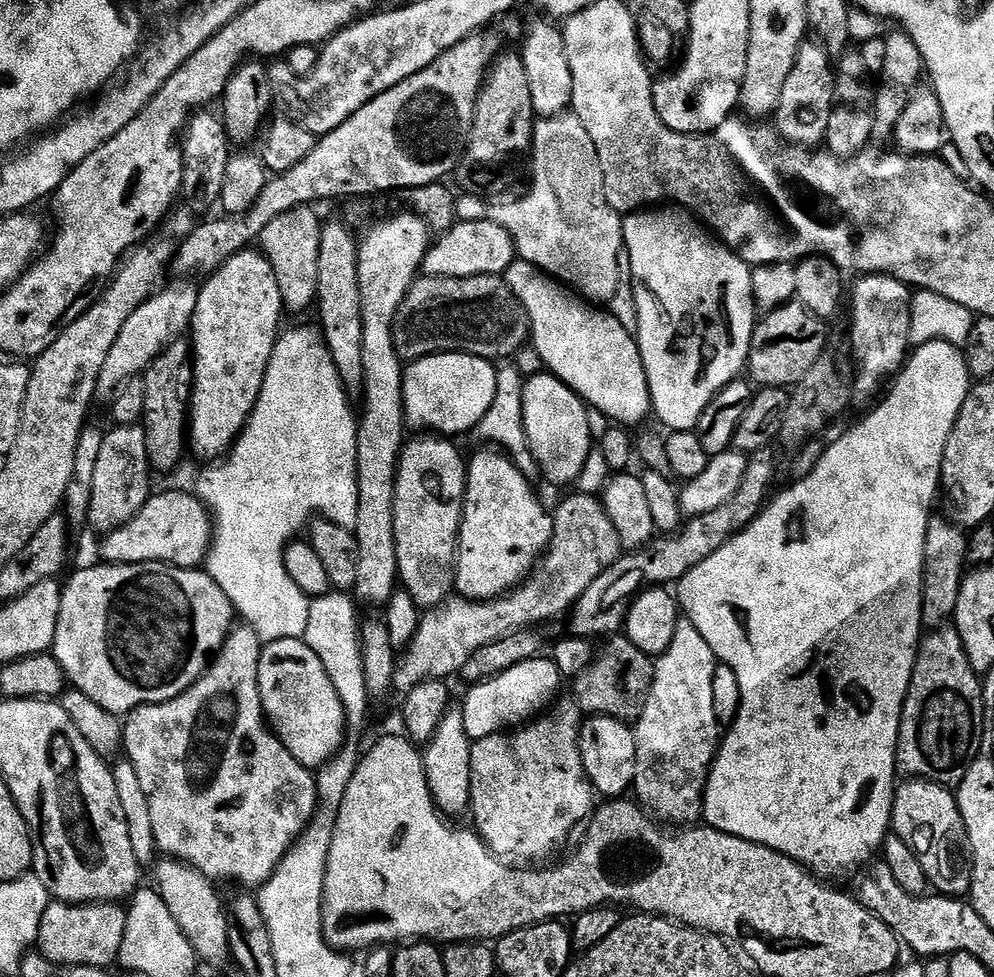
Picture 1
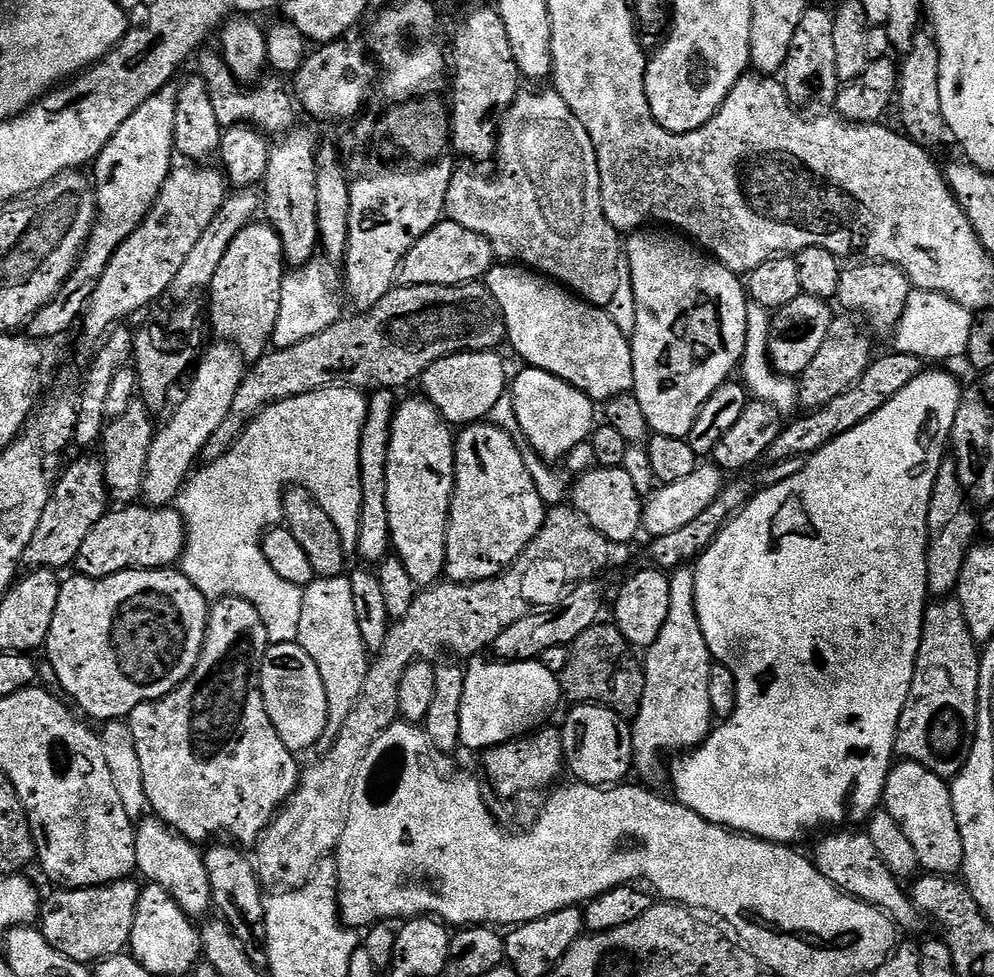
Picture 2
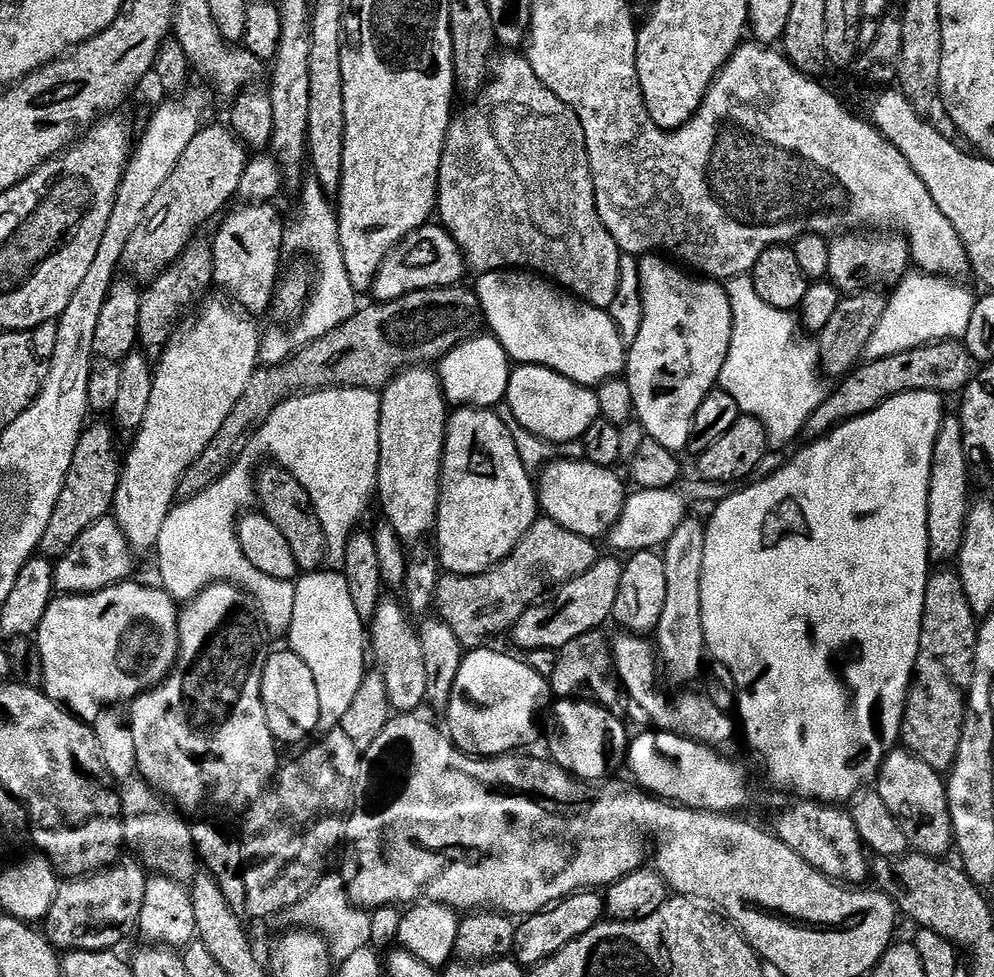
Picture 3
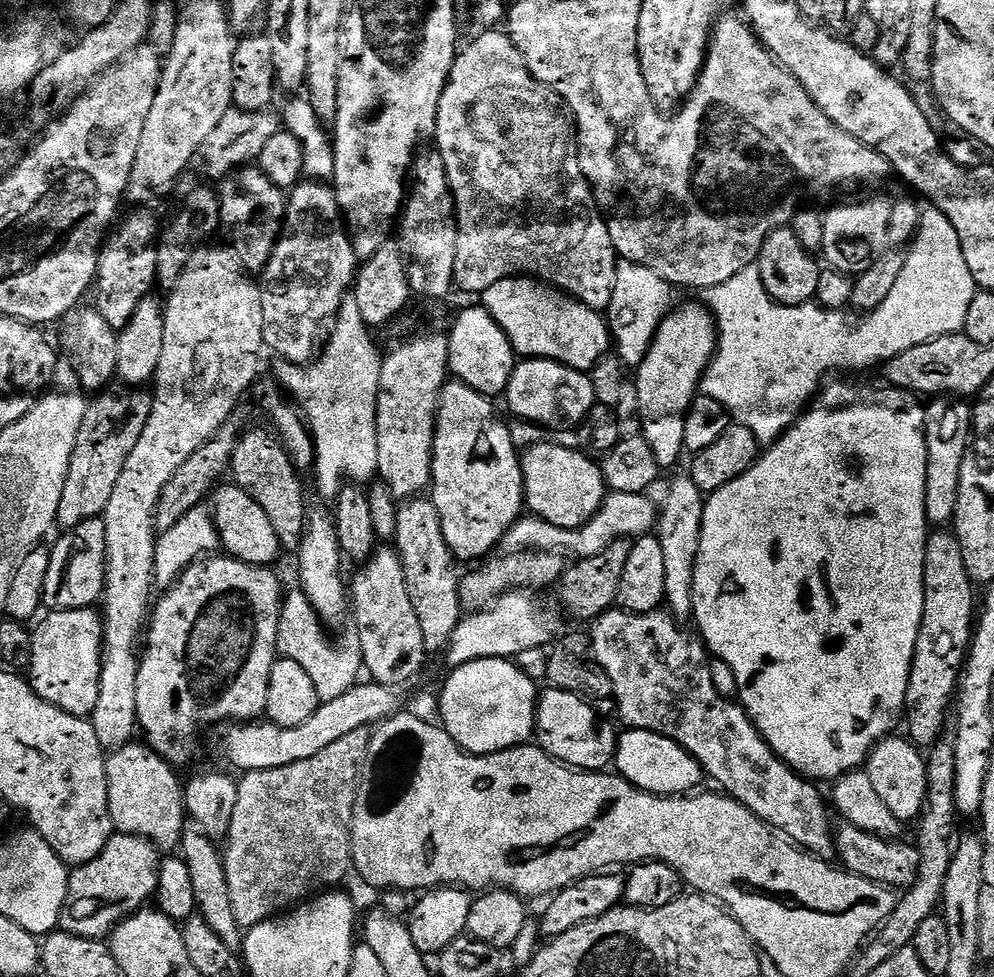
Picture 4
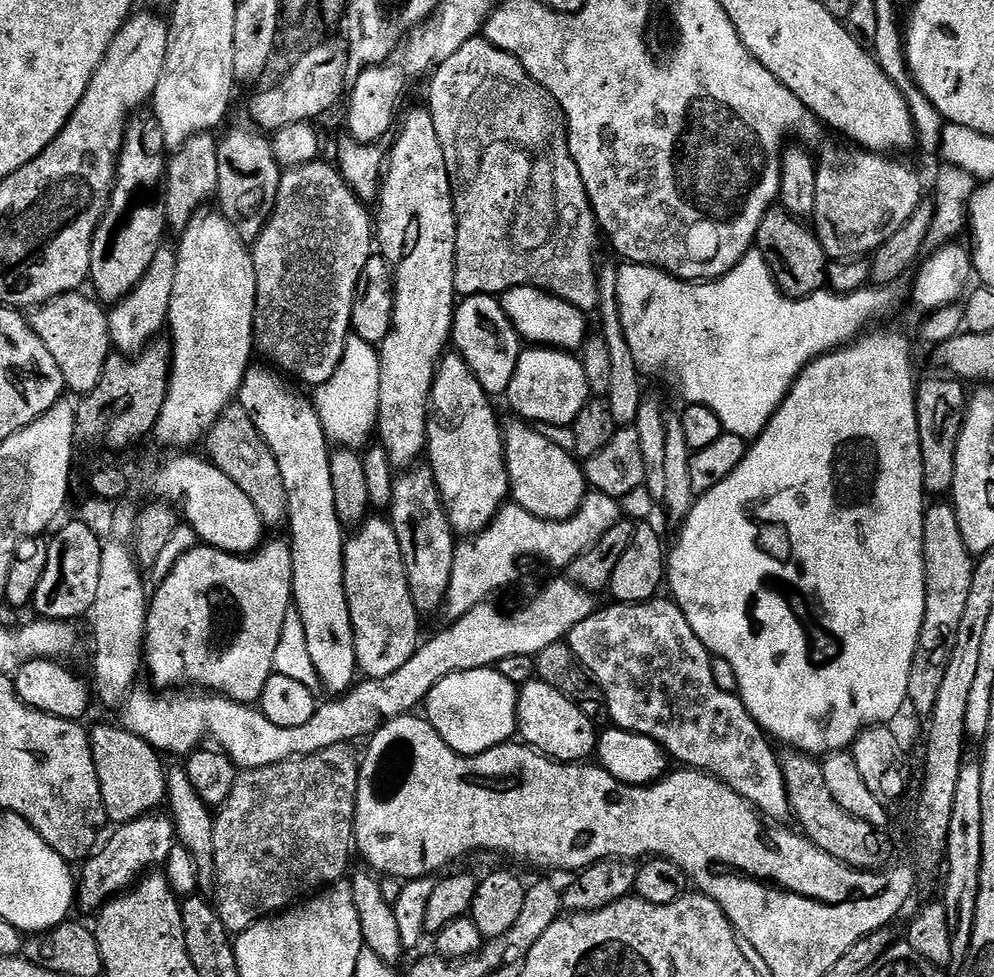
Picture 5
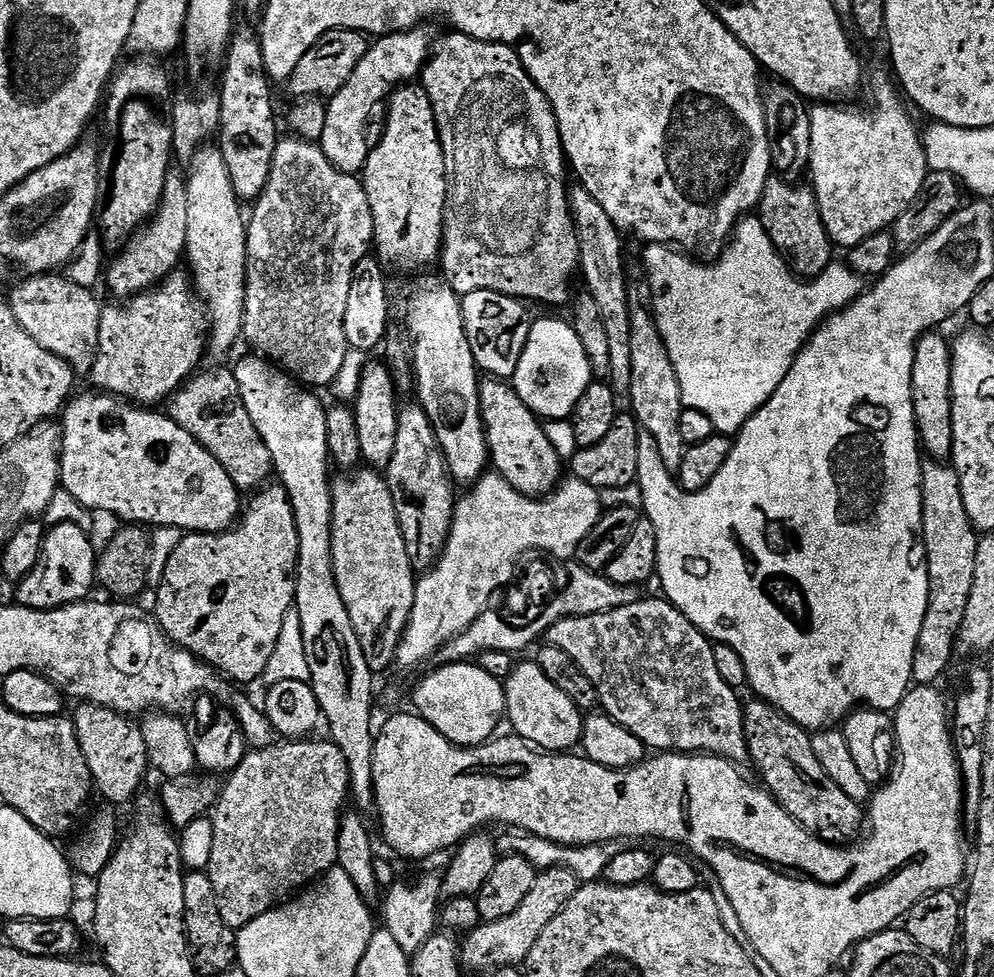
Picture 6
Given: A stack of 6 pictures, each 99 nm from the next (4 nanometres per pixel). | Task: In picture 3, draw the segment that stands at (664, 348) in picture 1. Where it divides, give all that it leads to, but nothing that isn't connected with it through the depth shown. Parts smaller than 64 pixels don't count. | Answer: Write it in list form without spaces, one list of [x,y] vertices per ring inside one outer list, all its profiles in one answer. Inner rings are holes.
[[[645,254],[639,257],[638,263],[640,297],[644,307],[642,326],[638,330],[638,338],[634,338],[634,342],[626,352],[626,379],[632,392],[633,411],[649,439],[658,442],[671,452],[680,454],[688,447],[694,414],[709,393],[717,387],[720,371],[730,350],[732,337],[730,298],[723,283],[711,278],[701,278],[677,266],[663,255]]]

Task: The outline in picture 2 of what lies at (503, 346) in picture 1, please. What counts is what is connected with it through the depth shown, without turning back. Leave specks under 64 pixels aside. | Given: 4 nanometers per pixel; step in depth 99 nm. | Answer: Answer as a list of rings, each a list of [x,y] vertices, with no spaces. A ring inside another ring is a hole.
[[[484,282],[455,286],[397,286],[390,294],[386,294],[386,298],[382,298],[382,302],[378,302],[378,306],[363,314],[352,315],[356,316],[345,315],[320,334],[306,338],[288,349],[269,350],[261,360],[255,361],[234,394],[230,414],[226,414],[222,426],[210,434],[210,442],[206,442],[202,453],[203,463],[213,464],[222,458],[233,448],[237,438],[249,431],[257,414],[271,404],[277,404],[279,400],[310,394],[320,388],[401,390],[411,380],[419,381],[434,362],[453,356],[455,352],[490,352],[499,349],[499,344],[503,345],[508,335],[504,312]]]

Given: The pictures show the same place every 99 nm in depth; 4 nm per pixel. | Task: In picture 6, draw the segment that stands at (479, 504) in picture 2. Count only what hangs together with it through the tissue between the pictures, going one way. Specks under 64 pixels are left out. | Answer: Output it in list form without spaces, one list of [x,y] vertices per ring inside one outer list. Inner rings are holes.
[[[439,283],[422,285],[408,304],[407,339],[412,343],[410,359],[414,396],[420,407],[426,410],[430,426],[434,426],[434,434],[448,463],[448,475],[457,485],[472,486],[485,475],[490,464],[488,439],[480,409],[482,373],[476,366],[464,329],[461,297],[448,283]]]

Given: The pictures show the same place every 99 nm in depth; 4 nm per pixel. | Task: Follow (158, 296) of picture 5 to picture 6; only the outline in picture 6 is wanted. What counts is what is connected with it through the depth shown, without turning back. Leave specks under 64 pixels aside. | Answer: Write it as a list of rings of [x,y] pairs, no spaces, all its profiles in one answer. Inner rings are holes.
[[[169,175],[160,208],[148,221],[139,239],[123,255],[113,259],[116,260],[113,264],[111,261],[107,265],[106,284],[108,280],[109,290],[120,299],[117,301],[131,302],[153,291],[171,272],[177,271],[185,259],[188,251],[186,229],[190,227],[190,198],[185,177],[176,175]]]

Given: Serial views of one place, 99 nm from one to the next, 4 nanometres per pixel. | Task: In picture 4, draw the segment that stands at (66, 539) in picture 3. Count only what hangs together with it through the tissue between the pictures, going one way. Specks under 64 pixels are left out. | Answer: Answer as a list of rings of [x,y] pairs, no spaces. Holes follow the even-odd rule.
[[[112,386],[88,400],[88,409],[78,430],[78,442],[74,442],[74,454],[70,454],[70,470],[66,474],[66,486],[62,486],[62,502],[58,502],[56,523],[61,529],[67,530],[87,520],[103,517],[106,506],[110,506],[110,494],[114,494],[114,485],[122,474],[122,466],[126,466],[130,450],[134,450],[138,438],[142,438],[142,430],[146,430],[146,418],[150,418],[151,409],[151,391],[140,386]]]

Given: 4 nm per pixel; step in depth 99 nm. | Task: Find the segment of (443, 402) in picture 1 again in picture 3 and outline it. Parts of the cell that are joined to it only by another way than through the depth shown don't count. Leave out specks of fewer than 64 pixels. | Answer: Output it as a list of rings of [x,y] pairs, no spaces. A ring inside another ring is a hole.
[[[480,335],[469,336],[438,361],[440,389],[449,405],[492,408],[508,395],[508,379],[512,377],[513,369],[508,351],[496,341],[495,336]]]

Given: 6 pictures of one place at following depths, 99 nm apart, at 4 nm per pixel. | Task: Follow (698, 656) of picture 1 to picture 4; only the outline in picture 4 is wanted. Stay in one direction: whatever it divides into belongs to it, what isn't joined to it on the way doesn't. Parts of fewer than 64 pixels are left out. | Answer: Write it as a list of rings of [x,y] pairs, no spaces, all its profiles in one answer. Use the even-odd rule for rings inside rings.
[[[691,475],[671,477],[670,494],[658,508],[658,535],[662,542],[662,562],[666,565],[666,590],[664,598],[666,608],[677,621],[691,621],[692,586],[694,584],[694,566],[700,545],[702,518],[704,517],[705,493],[694,486]]]

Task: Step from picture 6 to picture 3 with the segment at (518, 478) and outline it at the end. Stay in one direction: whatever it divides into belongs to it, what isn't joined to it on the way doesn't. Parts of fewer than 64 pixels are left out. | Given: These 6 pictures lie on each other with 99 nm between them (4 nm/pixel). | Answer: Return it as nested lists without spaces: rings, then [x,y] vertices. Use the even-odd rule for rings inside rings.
[[[583,458],[557,459],[544,465],[538,476],[538,508],[547,519],[566,530],[589,538],[607,537],[622,514],[626,491],[619,471],[603,468]]]

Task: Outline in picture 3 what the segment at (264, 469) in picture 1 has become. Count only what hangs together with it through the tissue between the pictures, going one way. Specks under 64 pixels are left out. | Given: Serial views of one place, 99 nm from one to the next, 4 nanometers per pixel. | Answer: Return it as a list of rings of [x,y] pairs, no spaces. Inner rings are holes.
[[[329,386],[284,400],[252,437],[248,451],[237,458],[214,486],[196,496],[181,499],[172,507],[162,525],[162,534],[158,534],[156,539],[154,555],[160,563],[159,583],[178,602],[190,600],[210,584],[239,584],[255,597],[269,637],[284,638],[294,618],[296,585],[290,580],[270,578],[270,574],[262,574],[262,570],[255,568],[246,558],[236,533],[237,523],[249,507],[247,504],[257,499],[254,469],[256,460],[268,458],[263,456],[271,457],[275,463],[290,469],[294,478],[306,486],[326,534],[331,567],[343,569],[347,543],[359,525],[356,523],[363,518],[368,503],[371,500],[373,503],[377,495],[380,392],[357,386]]]

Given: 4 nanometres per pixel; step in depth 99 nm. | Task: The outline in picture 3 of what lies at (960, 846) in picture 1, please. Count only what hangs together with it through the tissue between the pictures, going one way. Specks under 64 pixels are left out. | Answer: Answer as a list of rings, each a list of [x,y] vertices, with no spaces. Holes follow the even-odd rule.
[[[889,751],[881,762],[880,771],[874,777],[876,793],[882,802],[886,802],[890,814],[900,821],[902,834],[906,834],[909,845],[915,851],[937,858],[947,857],[947,852],[953,851],[954,841],[945,777],[926,766],[926,762],[922,762],[922,758],[912,752],[899,751]]]

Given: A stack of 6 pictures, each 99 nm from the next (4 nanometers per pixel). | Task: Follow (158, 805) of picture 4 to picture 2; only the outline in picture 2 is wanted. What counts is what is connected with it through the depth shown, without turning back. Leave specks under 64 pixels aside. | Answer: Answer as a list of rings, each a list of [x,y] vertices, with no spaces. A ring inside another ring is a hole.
[[[145,818],[136,824],[136,872],[144,875],[147,883],[162,886],[187,916],[207,917],[213,911],[210,874],[206,874],[204,852],[161,820]]]

